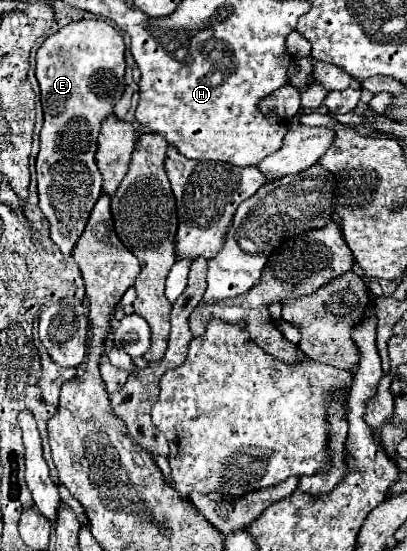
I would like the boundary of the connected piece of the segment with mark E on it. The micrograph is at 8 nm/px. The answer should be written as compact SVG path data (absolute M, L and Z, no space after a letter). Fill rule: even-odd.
M76 21L54 35L44 39L36 53L36 79L42 91L42 109L44 109L44 127L40 131L40 151L36 157L36 179L38 179L38 195L40 195L40 209L50 223L50 239L58 247L64 257L70 257L78 237L84 233L88 223L90 211L102 193L102 173L96 165L96 145L98 133L102 129L102 121L114 113L116 99L122 97L126 89L124 81L124 39L118 29L114 29L106 21ZM52 157L62 157L50 163Z

